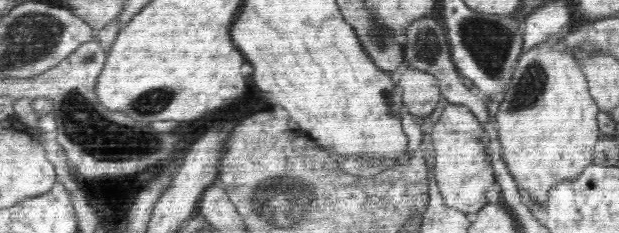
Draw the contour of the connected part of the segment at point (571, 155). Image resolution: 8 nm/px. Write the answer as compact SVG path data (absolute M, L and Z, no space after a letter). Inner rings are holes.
M561 32L555 33L555 36L549 36L545 42L522 54L502 94L496 114L499 152L508 166L509 174L516 180L518 188L526 192L535 205L543 205L545 209L553 184L559 184L563 180L575 180L589 164L593 164L593 150L598 139L602 137L598 124L600 110L590 95L580 60L567 50L560 52L550 49L548 52L542 52L543 48L552 47L565 36L570 37Z

